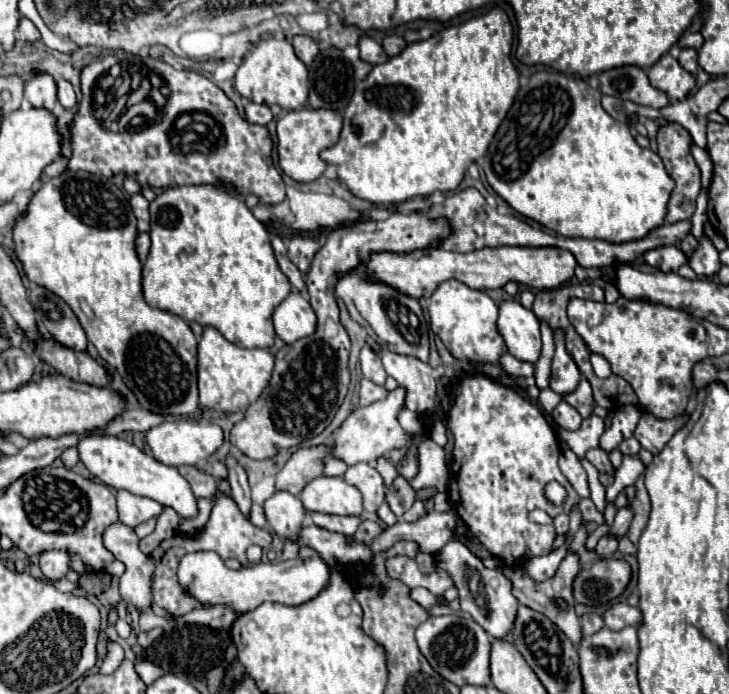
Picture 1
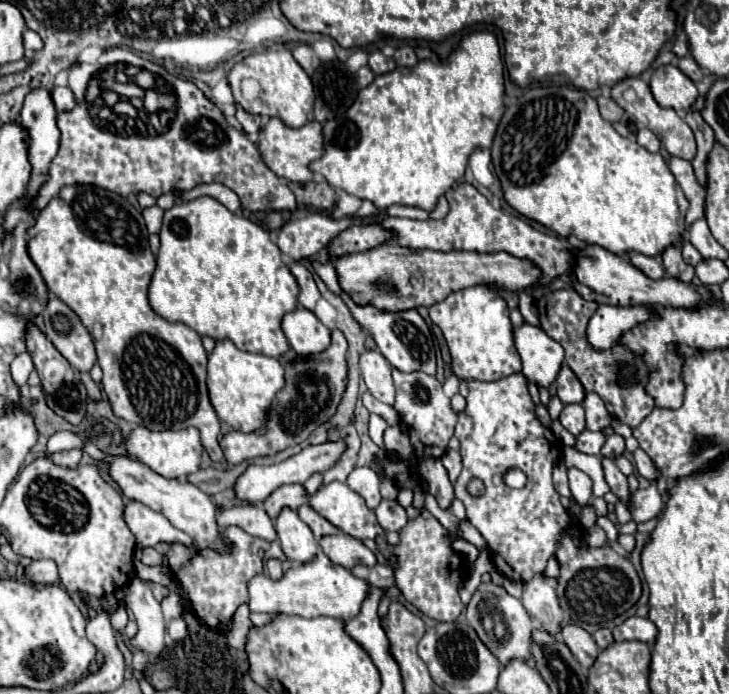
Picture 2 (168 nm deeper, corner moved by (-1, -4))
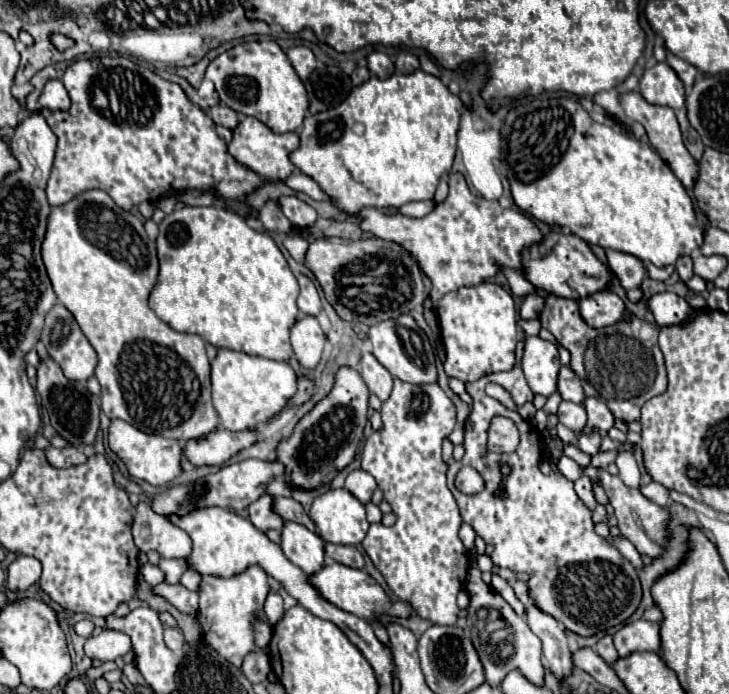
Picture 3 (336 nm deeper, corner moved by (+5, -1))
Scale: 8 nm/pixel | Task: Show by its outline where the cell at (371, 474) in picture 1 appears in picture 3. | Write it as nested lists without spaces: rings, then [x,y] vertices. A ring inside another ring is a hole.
[[[354,470],[354,472],[348,474],[344,488],[348,492],[352,492],[362,504],[368,504],[372,494],[374,494],[374,490],[376,490],[376,480],[364,470]]]

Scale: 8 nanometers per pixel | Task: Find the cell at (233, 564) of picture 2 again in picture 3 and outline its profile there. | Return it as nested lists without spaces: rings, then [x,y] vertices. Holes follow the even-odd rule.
[[[250,566],[246,572],[236,574],[234,578],[214,578],[214,576],[202,576],[202,584],[198,590],[200,596],[200,610],[198,610],[198,622],[202,628],[204,642],[212,646],[218,656],[222,656],[232,666],[240,668],[246,654],[260,650],[254,640],[254,622],[266,622],[264,614],[264,602],[270,592],[268,576],[260,566]]]

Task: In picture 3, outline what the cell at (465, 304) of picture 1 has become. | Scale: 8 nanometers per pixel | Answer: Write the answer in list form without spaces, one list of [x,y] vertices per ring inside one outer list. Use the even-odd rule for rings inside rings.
[[[482,282],[478,286],[454,290],[438,302],[436,312],[446,350],[444,370],[448,376],[462,382],[474,382],[494,372],[512,370],[516,360],[518,324],[514,300],[504,288],[492,282]]]

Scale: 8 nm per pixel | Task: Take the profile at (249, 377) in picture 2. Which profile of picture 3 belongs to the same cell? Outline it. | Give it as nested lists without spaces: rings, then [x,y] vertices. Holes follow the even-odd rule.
[[[224,348],[218,350],[218,356],[212,360],[212,400],[220,416],[222,428],[226,430],[248,430],[246,426],[258,426],[266,422],[270,416],[278,414],[288,404],[288,400],[296,394],[296,386],[298,386],[298,376],[288,362],[276,362],[262,356],[250,356],[244,352],[234,352]]]

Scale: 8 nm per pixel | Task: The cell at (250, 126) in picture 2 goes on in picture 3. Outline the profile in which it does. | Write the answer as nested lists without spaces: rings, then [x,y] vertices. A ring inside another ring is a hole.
[[[218,104],[218,106],[210,106],[206,108],[206,114],[218,124],[218,126],[224,126],[224,128],[234,128],[238,124],[238,114],[224,106],[224,104]]]

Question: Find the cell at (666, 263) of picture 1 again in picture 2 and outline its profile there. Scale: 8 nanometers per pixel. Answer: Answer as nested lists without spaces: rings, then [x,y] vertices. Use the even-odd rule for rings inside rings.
[[[628,253],[628,257],[630,257],[630,263],[640,271],[644,271],[650,279],[662,279],[666,275],[662,263],[656,257],[648,257],[642,253]]]

